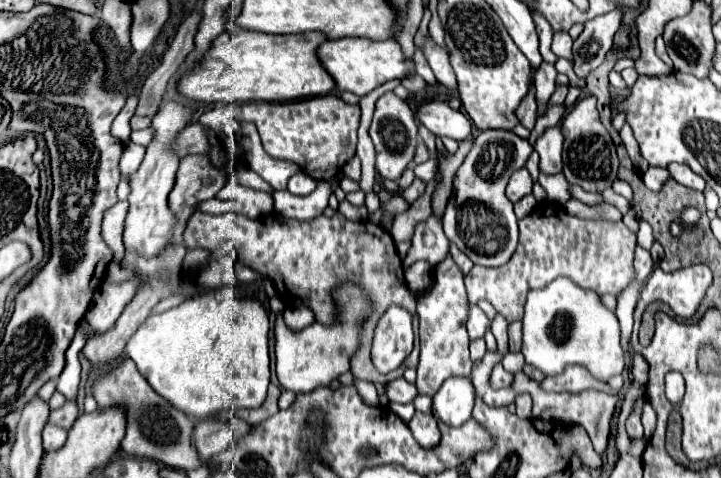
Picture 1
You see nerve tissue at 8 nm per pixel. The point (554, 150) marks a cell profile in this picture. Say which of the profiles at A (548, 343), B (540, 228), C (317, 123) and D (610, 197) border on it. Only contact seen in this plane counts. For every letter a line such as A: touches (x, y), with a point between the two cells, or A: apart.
A: apart
B: apart
C: apart
D: apart

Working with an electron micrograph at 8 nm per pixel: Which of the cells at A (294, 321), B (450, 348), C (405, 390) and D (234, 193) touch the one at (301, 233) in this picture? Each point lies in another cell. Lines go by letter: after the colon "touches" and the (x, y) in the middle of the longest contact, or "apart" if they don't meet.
A: touches (304, 306)
B: touches (419, 330)
C: touches (393, 379)
D: touches (252, 218)

